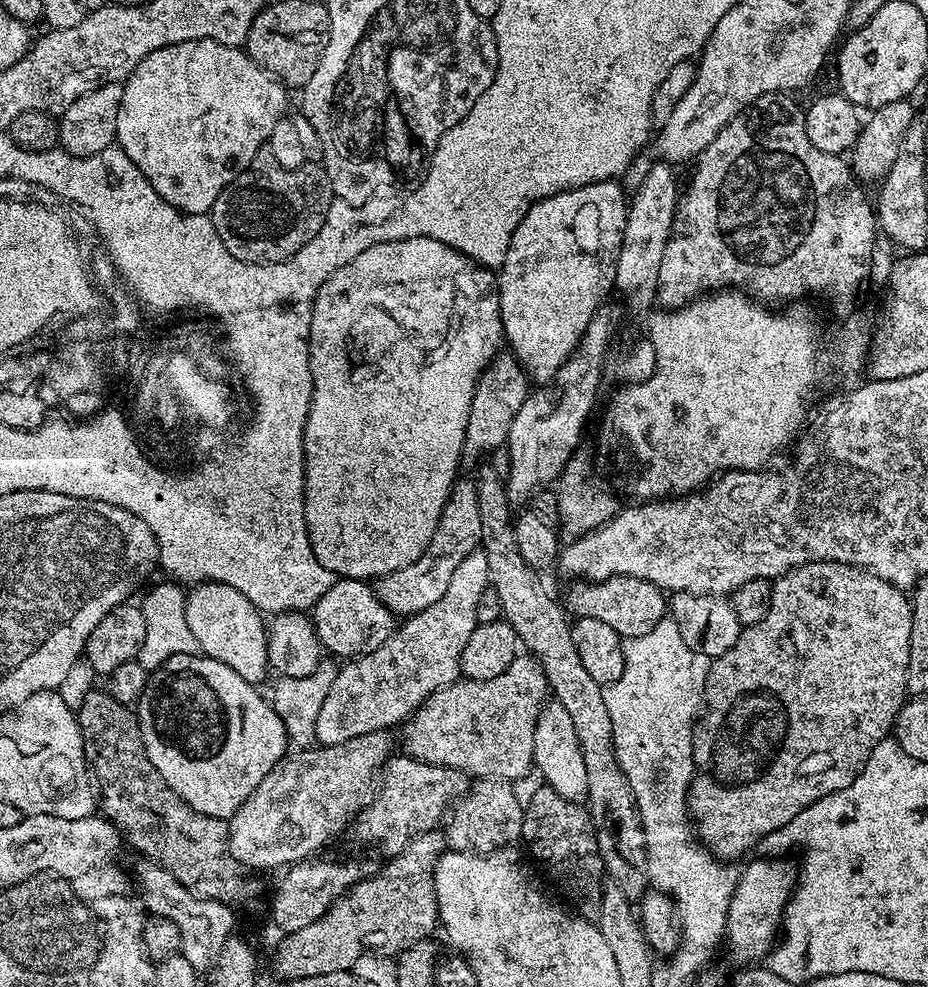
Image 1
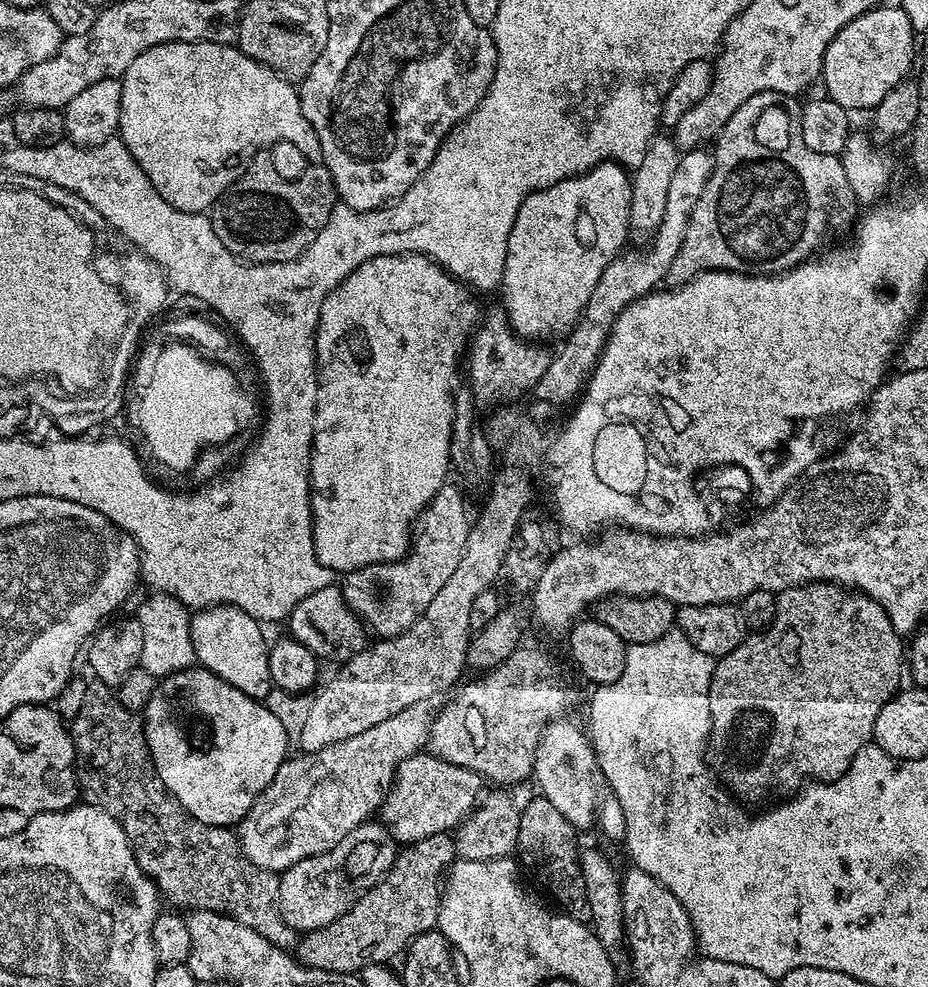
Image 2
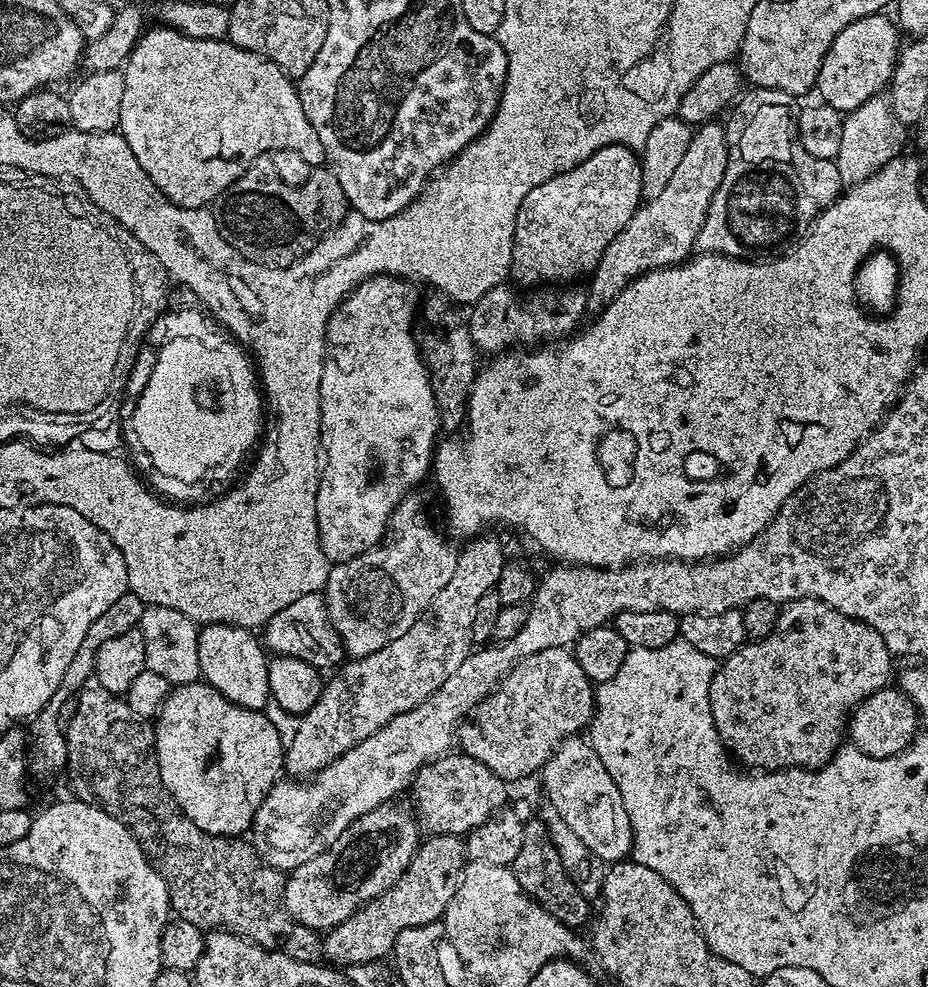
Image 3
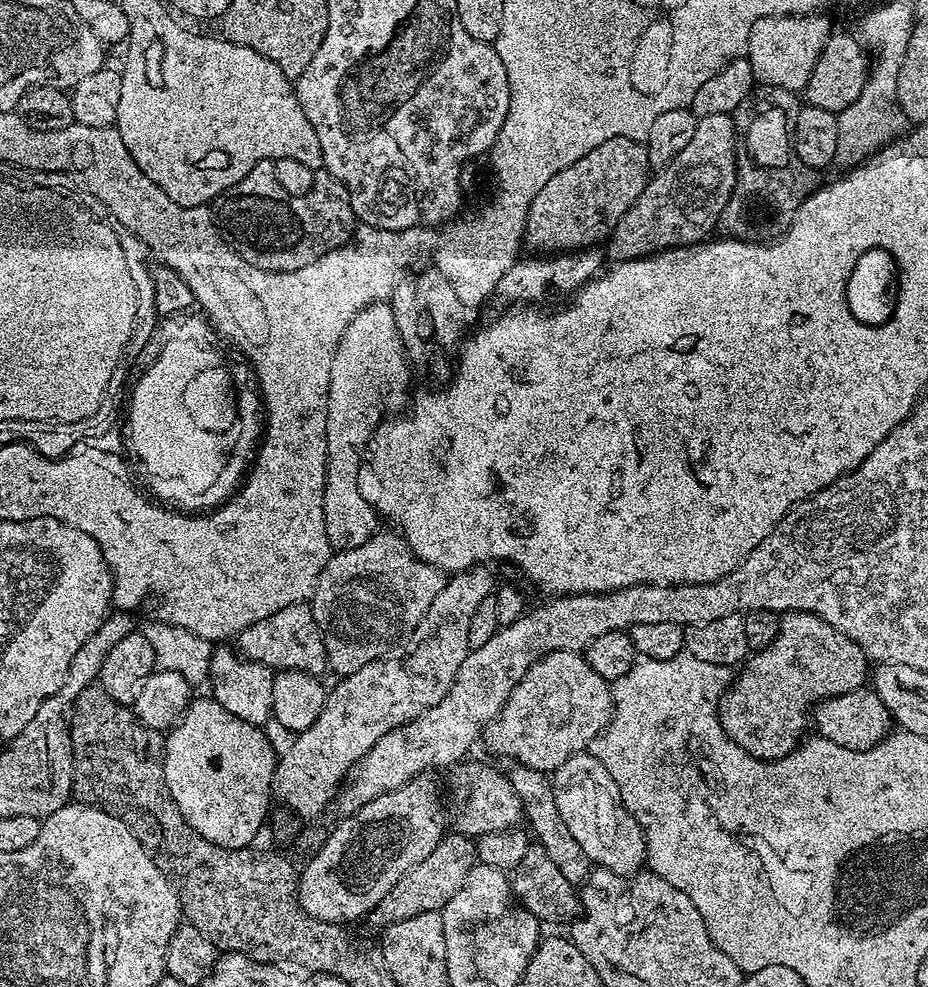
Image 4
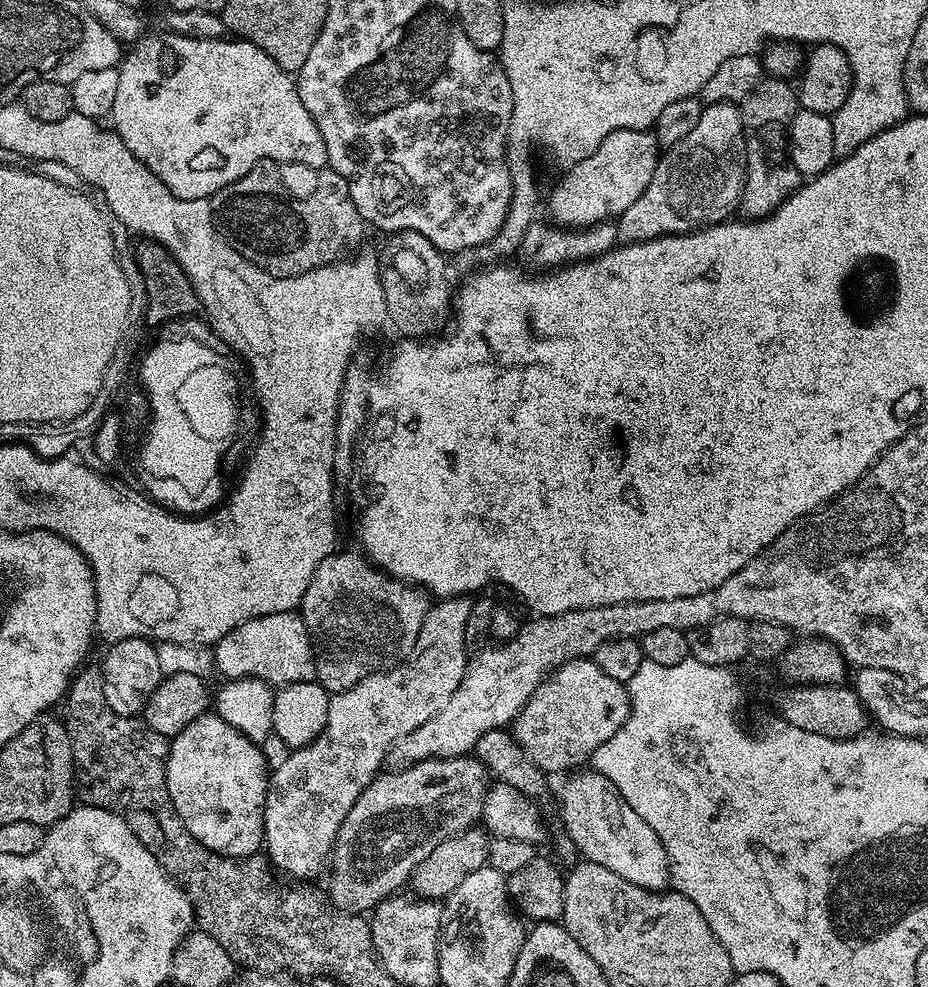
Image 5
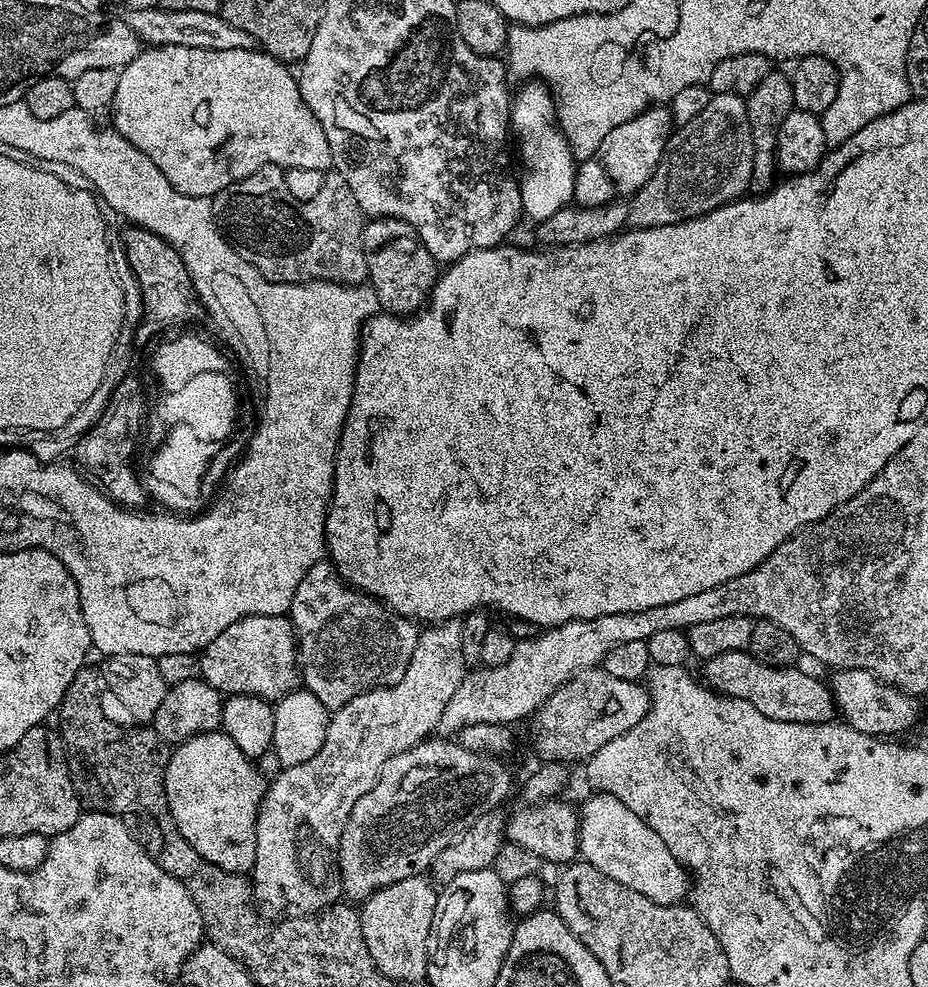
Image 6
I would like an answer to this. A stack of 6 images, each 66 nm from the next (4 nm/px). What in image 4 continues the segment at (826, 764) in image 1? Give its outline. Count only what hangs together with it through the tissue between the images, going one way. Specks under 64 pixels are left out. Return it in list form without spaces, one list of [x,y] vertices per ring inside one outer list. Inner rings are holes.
[[[785,612],[780,617],[778,638],[774,638],[774,642],[770,642],[770,646],[766,646],[761,652],[752,652],[748,659],[739,665],[732,683],[721,696],[722,730],[754,758],[780,760],[801,743],[805,735],[804,723],[807,720],[809,723],[814,706],[821,700],[829,700],[865,687],[870,676],[868,667],[870,661],[858,646],[858,642],[830,626],[830,622],[814,615],[813,612]]]

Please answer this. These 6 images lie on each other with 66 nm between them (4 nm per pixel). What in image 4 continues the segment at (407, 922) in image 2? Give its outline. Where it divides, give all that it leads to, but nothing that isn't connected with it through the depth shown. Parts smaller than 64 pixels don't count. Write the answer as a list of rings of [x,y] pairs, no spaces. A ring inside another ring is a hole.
[[[459,834],[445,835],[440,844],[434,846],[434,850],[430,850],[430,854],[426,854],[426,858],[418,862],[418,866],[410,869],[393,886],[390,894],[386,894],[386,898],[382,898],[375,910],[374,919],[380,926],[387,926],[394,922],[402,922],[402,918],[414,918],[414,914],[440,912],[448,905],[450,898],[454,898],[458,890],[462,890],[466,874],[470,874],[470,870],[476,867],[477,863],[476,845],[469,837]]]

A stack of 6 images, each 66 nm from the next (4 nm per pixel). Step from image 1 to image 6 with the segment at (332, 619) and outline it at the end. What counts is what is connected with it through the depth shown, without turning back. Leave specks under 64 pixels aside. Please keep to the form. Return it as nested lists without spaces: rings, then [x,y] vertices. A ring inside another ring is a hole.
[[[287,615],[247,616],[222,630],[214,642],[207,644],[198,656],[198,672],[210,686],[231,696],[258,696],[275,702],[293,691],[298,684],[298,641],[296,630]]]

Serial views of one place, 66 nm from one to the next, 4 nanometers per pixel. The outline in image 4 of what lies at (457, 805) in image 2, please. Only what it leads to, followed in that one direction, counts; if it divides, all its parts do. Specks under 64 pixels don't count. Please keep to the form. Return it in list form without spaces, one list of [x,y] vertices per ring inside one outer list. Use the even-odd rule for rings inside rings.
[[[461,762],[447,773],[449,786],[460,792],[460,800],[464,803],[464,809],[456,816],[455,831],[461,836],[479,838],[517,827],[524,820],[524,807],[507,775],[488,764],[468,763]]]

